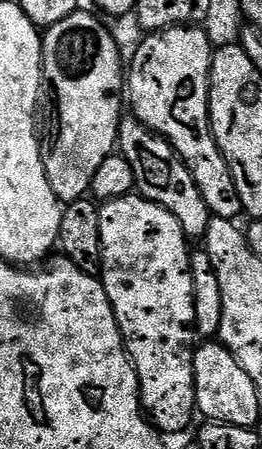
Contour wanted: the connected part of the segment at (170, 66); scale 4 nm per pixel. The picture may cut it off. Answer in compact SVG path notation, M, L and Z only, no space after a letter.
M198 25L169 27L145 36L146 40L134 51L134 60L128 63L128 107L133 118L139 119L145 127L154 130L174 146L192 173L204 201L210 206L211 216L215 219L237 220L243 214L240 189L232 177L228 161L220 153L218 143L210 128L210 66L216 48L210 43L205 30Z

